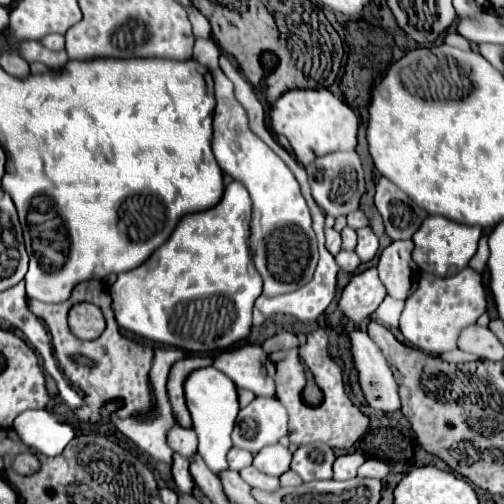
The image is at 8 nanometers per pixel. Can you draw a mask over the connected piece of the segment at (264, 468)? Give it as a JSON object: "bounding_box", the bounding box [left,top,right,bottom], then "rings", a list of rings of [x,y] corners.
{"bounding_box":[253,436,291,476],"rings":[[[288,436],[282,437],[277,444],[271,444],[253,458],[253,466],[269,476],[281,476],[289,470],[291,464],[290,441]]]}

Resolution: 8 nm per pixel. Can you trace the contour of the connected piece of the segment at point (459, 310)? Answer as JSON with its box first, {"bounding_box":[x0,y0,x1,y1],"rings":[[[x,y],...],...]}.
{"bounding_box":[401,268,487,354],"rings":[[[463,268],[451,278],[437,278],[433,274],[423,274],[417,290],[407,298],[405,310],[401,312],[401,332],[411,346],[427,354],[443,354],[457,348],[457,338],[463,328],[477,322],[481,314],[487,312],[487,292],[483,278],[473,268]]]}

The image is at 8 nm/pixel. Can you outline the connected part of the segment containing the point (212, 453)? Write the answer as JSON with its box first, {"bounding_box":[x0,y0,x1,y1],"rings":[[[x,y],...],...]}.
{"bounding_box":[185,366,239,474],"rings":[[[213,366],[193,370],[187,380],[185,380],[185,400],[187,408],[193,418],[193,430],[199,438],[199,454],[203,456],[205,464],[211,468],[211,472],[219,474],[221,470],[227,468],[227,452],[233,446],[231,444],[231,430],[235,424],[235,416],[239,412],[239,402],[237,402],[237,390],[235,384],[219,370]]]}

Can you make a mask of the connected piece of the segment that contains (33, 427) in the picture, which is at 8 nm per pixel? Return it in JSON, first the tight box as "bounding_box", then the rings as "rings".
{"bounding_box":[15,410,75,456],"rings":[[[29,410],[15,420],[15,430],[25,440],[29,448],[37,454],[57,456],[75,436],[73,428],[65,422],[59,422],[54,414],[47,410]]]}

